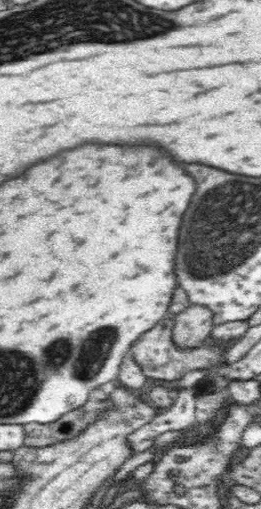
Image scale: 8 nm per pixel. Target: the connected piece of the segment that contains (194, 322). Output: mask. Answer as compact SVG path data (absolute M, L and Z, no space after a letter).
M191 303L185 310L173 316L173 338L183 347L197 346L210 340L214 327L213 311L209 306Z

